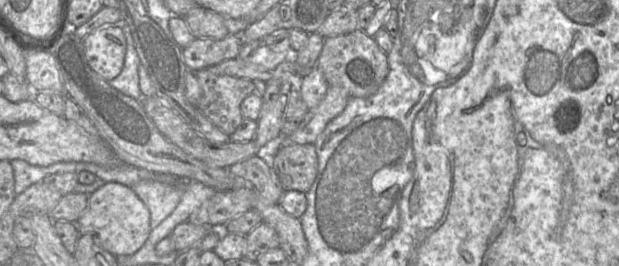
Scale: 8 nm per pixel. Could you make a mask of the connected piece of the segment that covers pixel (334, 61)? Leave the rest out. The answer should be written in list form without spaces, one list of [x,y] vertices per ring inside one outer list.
[[[355,30],[348,34],[324,38],[316,68],[321,71],[329,87],[339,88],[349,98],[367,97],[375,93],[387,77],[388,55],[380,49],[373,37],[368,36],[363,30]]]

